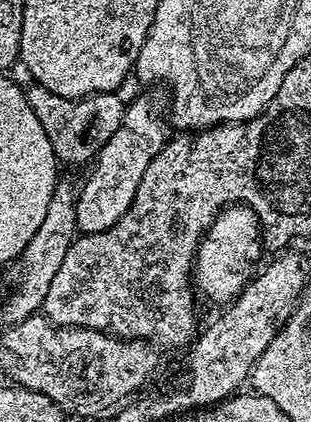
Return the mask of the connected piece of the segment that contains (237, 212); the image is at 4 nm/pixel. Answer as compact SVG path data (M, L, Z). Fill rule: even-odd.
M239 204L226 210L213 223L212 229L197 251L194 282L199 293L204 293L212 302L235 302L257 273L256 261L260 258L260 250L262 251L262 231L255 212Z

